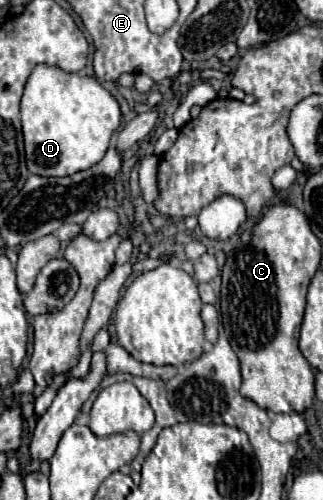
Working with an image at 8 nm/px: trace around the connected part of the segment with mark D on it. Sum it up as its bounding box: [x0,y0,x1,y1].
[21,64,121,176]

